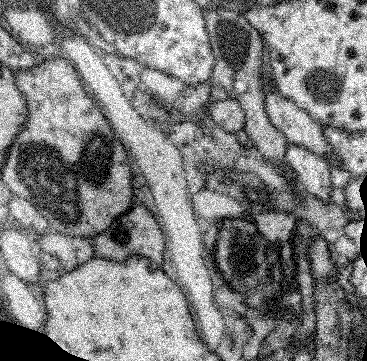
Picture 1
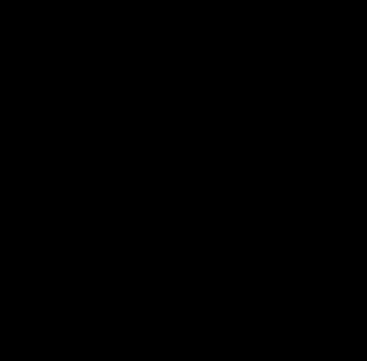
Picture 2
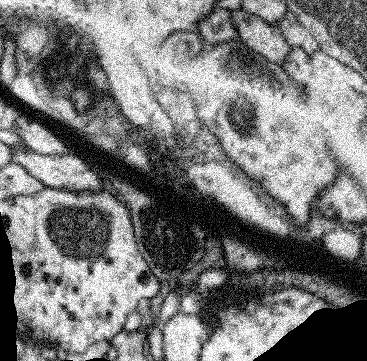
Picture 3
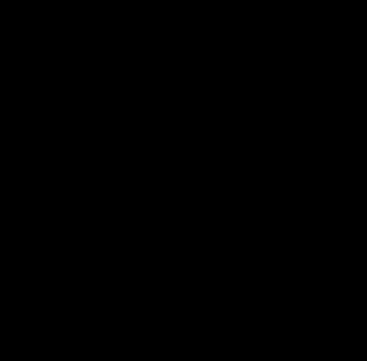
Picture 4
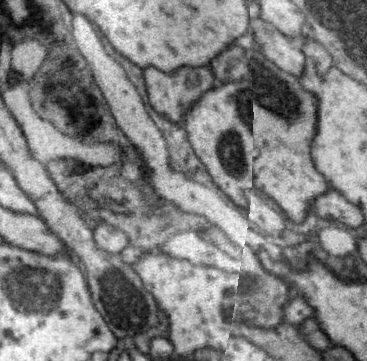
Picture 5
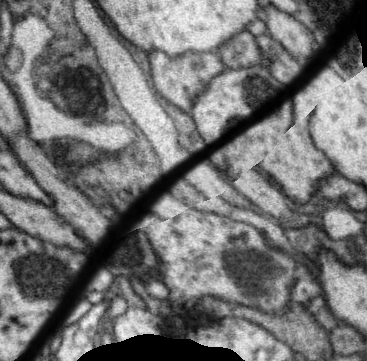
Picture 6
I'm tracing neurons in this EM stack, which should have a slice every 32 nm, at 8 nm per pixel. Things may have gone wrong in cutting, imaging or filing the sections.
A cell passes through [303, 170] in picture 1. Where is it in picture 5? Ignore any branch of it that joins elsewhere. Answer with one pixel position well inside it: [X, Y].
[0, 181]

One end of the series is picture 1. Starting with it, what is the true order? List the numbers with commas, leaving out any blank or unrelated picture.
1, 6, 5, 3

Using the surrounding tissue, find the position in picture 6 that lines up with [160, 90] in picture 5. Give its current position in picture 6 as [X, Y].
[163, 72]

